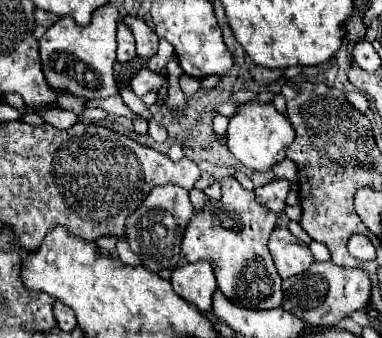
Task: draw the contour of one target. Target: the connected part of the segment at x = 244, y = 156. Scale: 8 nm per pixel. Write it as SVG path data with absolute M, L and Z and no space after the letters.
M248 102L244 104L228 124L226 132L226 144L230 152L250 170L254 172L268 172L272 166L282 162L286 158L286 150L294 140L294 130L288 122L286 116L282 116L274 104L258 104L258 102Z

